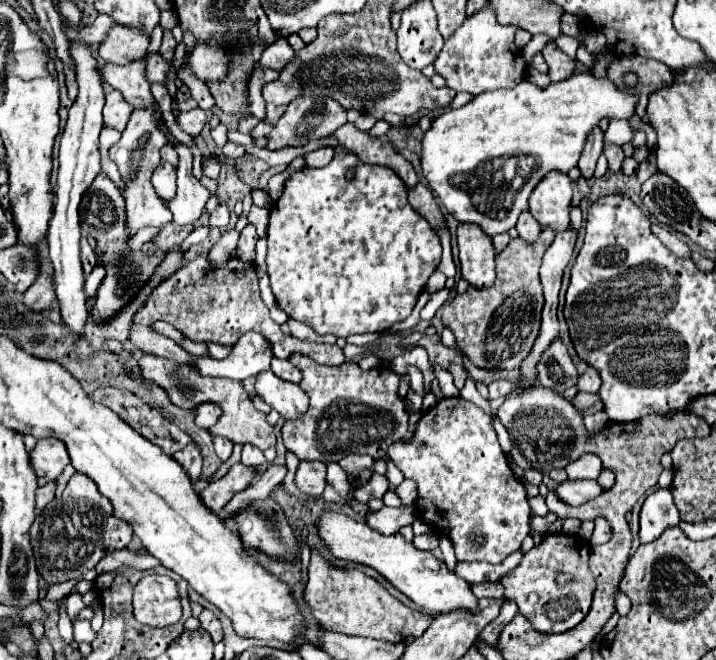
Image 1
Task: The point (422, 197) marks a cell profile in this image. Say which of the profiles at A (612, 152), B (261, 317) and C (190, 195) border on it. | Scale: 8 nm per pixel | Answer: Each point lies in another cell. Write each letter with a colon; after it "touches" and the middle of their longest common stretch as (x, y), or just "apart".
A: apart
B: apart
C: apart

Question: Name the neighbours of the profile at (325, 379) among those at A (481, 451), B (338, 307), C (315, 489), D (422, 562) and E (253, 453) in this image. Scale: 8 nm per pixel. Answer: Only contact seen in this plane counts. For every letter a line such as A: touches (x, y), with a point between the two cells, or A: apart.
A: touches (391, 444)
B: apart
C: touches (314, 460)
D: apart
E: apart

